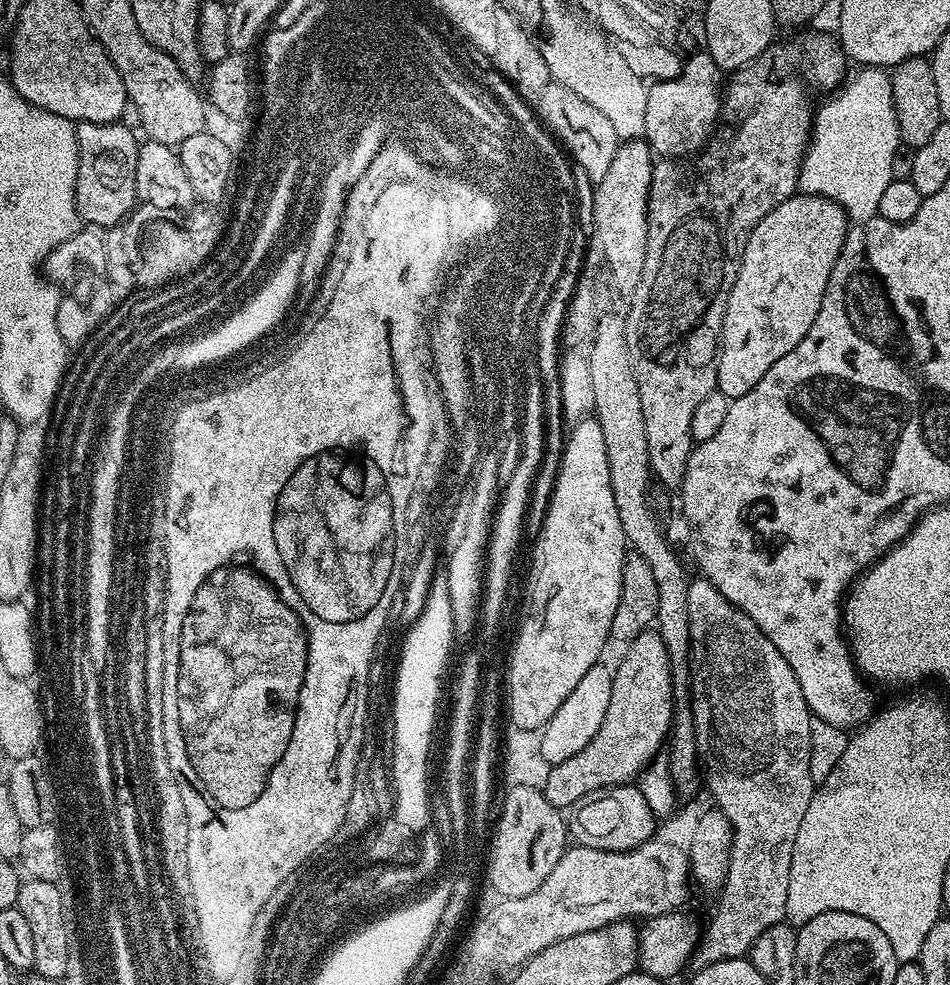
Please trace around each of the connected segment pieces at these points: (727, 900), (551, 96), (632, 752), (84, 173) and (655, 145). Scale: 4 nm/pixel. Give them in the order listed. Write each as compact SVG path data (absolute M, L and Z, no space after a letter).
M696 578L689 583L689 616L691 642L691 705L694 730L696 731L697 754L702 765L702 776L708 779L708 792L713 796L715 807L726 814L732 827L732 857L728 859L728 873L724 886L715 897L716 909L708 920L708 928L703 929L699 945L696 949L694 964L697 969L710 966L719 960L734 960L749 955L758 938L766 930L786 920L786 894L790 890L790 866L794 858L794 838L798 834L798 826L802 826L802 818L810 806L810 798L814 791L812 784L812 711L806 706L806 698L802 698L802 686L798 686L798 678L794 670L790 670L790 662L778 654L778 646L758 630L758 626L740 608L733 606L721 592L703 578Z
M553 83L544 91L539 93L540 112L538 108L538 116L545 128L557 141L562 142L566 149L567 155L579 167L584 168L590 174L590 178L594 182L606 178L606 170L610 170L610 162L614 162L614 154L620 148L622 143L620 135L614 130L614 125L608 121L606 114L602 114L602 110L594 110L594 106L590 106L590 102L586 102L582 98L578 98L578 94L574 94L569 88L564 88L561 84Z
M656 630L638 634L623 649L620 665L615 665L610 686L610 707L598 734L574 758L562 762L562 770L572 770L574 782L568 786L564 776L556 776L556 800L566 810L568 788L585 798L615 784L633 783L650 764L661 755L673 727L673 699L671 666L666 646Z
M76 124L80 143L78 178L76 179L76 209L85 225L107 230L125 219L132 207L137 207L136 171L138 170L137 133L125 124Z
M707 50L699 51L683 61L683 68L676 77L656 80L648 88L643 139L647 140L649 148L657 157L688 158L699 153L719 121L722 70L714 58L710 58Z

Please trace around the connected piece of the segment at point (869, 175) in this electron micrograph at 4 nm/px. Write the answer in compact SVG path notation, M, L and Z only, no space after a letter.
M861 67L853 71L842 87L833 91L825 100L828 101L814 112L812 138L800 164L799 191L805 196L833 200L847 214L849 221L877 219L878 202L892 181L894 154L902 146L892 97L892 77L882 68Z

